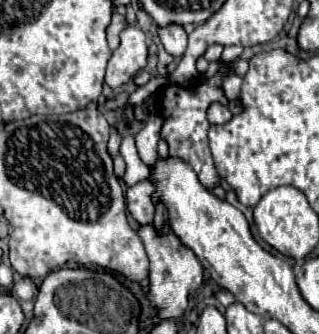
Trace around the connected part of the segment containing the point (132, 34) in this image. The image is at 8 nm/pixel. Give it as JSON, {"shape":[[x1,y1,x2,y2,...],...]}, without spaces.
{"shape":[[128,25,120,33,120,47,112,53,106,69,106,83,112,89,128,83,138,71,142,71,148,63,148,45,146,35,140,27]]}

